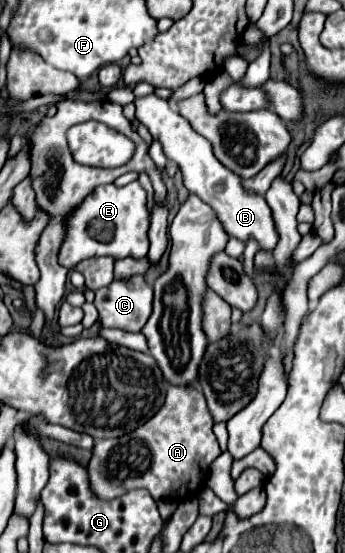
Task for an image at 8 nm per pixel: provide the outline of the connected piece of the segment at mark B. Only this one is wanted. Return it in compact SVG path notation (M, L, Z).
M148 94L148 96L136 98L134 106L136 106L136 120L140 120L150 130L152 138L156 138L162 144L166 158L174 160L180 166L184 176L184 186L190 192L198 194L204 202L208 202L216 210L216 216L220 224L224 226L226 234L242 242L248 242L250 238L254 238L260 250L272 252L276 248L276 226L274 226L272 212L266 200L258 194L246 192L242 188L240 176L232 174L228 168L224 168L216 160L216 156L212 154L212 146L208 146L208 140L200 138L200 134L192 130L190 122L182 118L176 110L172 110L166 100L158 98L156 94Z

